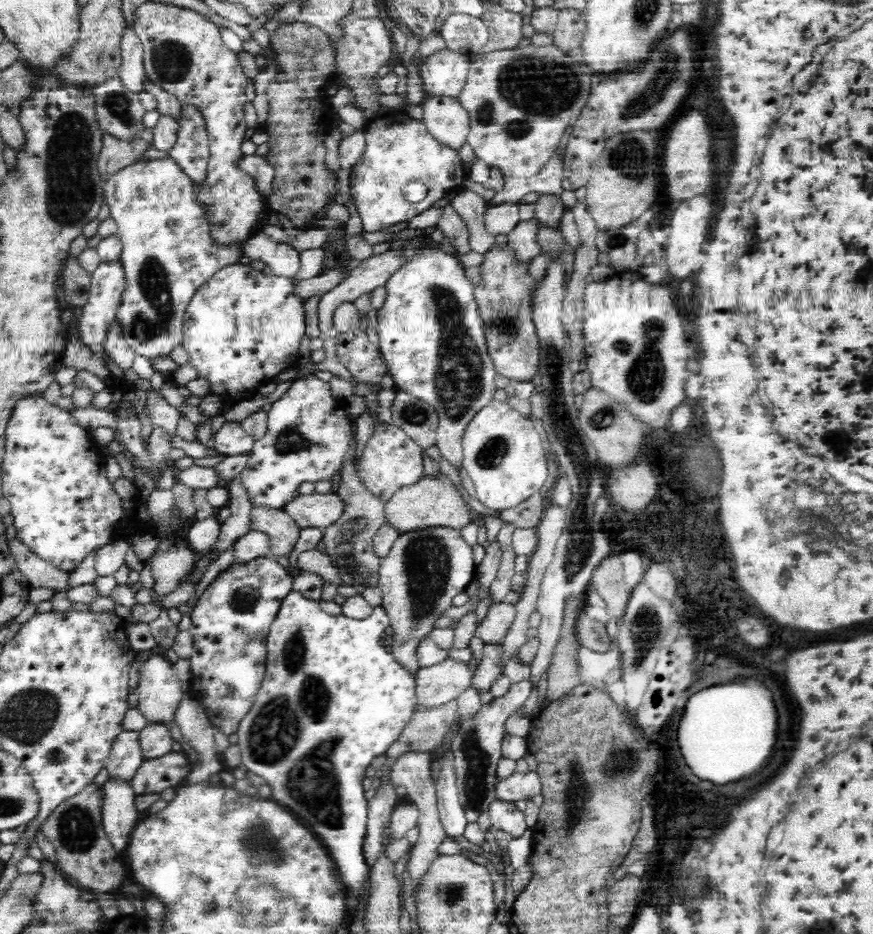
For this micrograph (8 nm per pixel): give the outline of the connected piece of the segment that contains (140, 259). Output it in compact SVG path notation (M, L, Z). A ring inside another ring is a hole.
M172 157L142 160L125 166L105 180L104 188L104 204L108 206L109 218L117 225L117 236L123 245L121 266L125 288L116 313L123 341L136 355L145 356L152 363L158 357L171 358L172 351L184 344L185 310L193 294L218 270L239 263L242 257L240 243L220 246L212 239L208 210L196 199L190 177Z

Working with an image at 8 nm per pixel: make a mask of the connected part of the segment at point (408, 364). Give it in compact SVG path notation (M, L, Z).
M414 236L414 240L404 244L401 250L401 262L407 260L404 265L401 265L398 270L390 276L390 279L384 282L384 289L386 289L386 296L384 296L384 302L382 306L375 309L371 315L372 324L377 329L379 339L379 351L387 368L387 374L392 377L395 389L404 390L412 394L412 396L419 398L422 402L427 402L430 406L433 406L439 414L439 428L437 430L436 446L439 448L441 454L446 456L452 466L456 466L458 469L462 464L462 440L465 428L474 415L482 406L486 406L494 398L494 391L496 385L494 384L494 374L496 374L495 366L493 365L492 357L489 355L486 342L485 324L481 321L481 316L477 310L476 297L473 296L473 288L475 285L466 276L465 267L460 262L458 254L448 253L441 248L441 242L436 242L429 236Z

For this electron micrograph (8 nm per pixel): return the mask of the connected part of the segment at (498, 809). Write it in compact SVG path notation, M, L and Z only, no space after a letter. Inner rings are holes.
M498 798L491 802L487 813L492 829L504 830L512 834L513 838L522 836L527 829L524 813L512 802L504 802Z

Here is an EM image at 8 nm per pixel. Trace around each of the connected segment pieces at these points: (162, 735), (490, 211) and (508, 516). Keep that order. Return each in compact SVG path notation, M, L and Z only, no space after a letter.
M154 723L144 726L139 732L139 742L145 760L164 757L175 744L168 724Z
M488 202L484 210L483 222L488 234L510 234L521 221L519 217L519 206L513 203L494 204Z
M540 493L530 494L524 502L512 506L512 508L506 508L506 510L500 510L498 516L503 522L509 522L514 524L517 528L536 528L538 522L542 518L546 506L542 503L542 497Z

